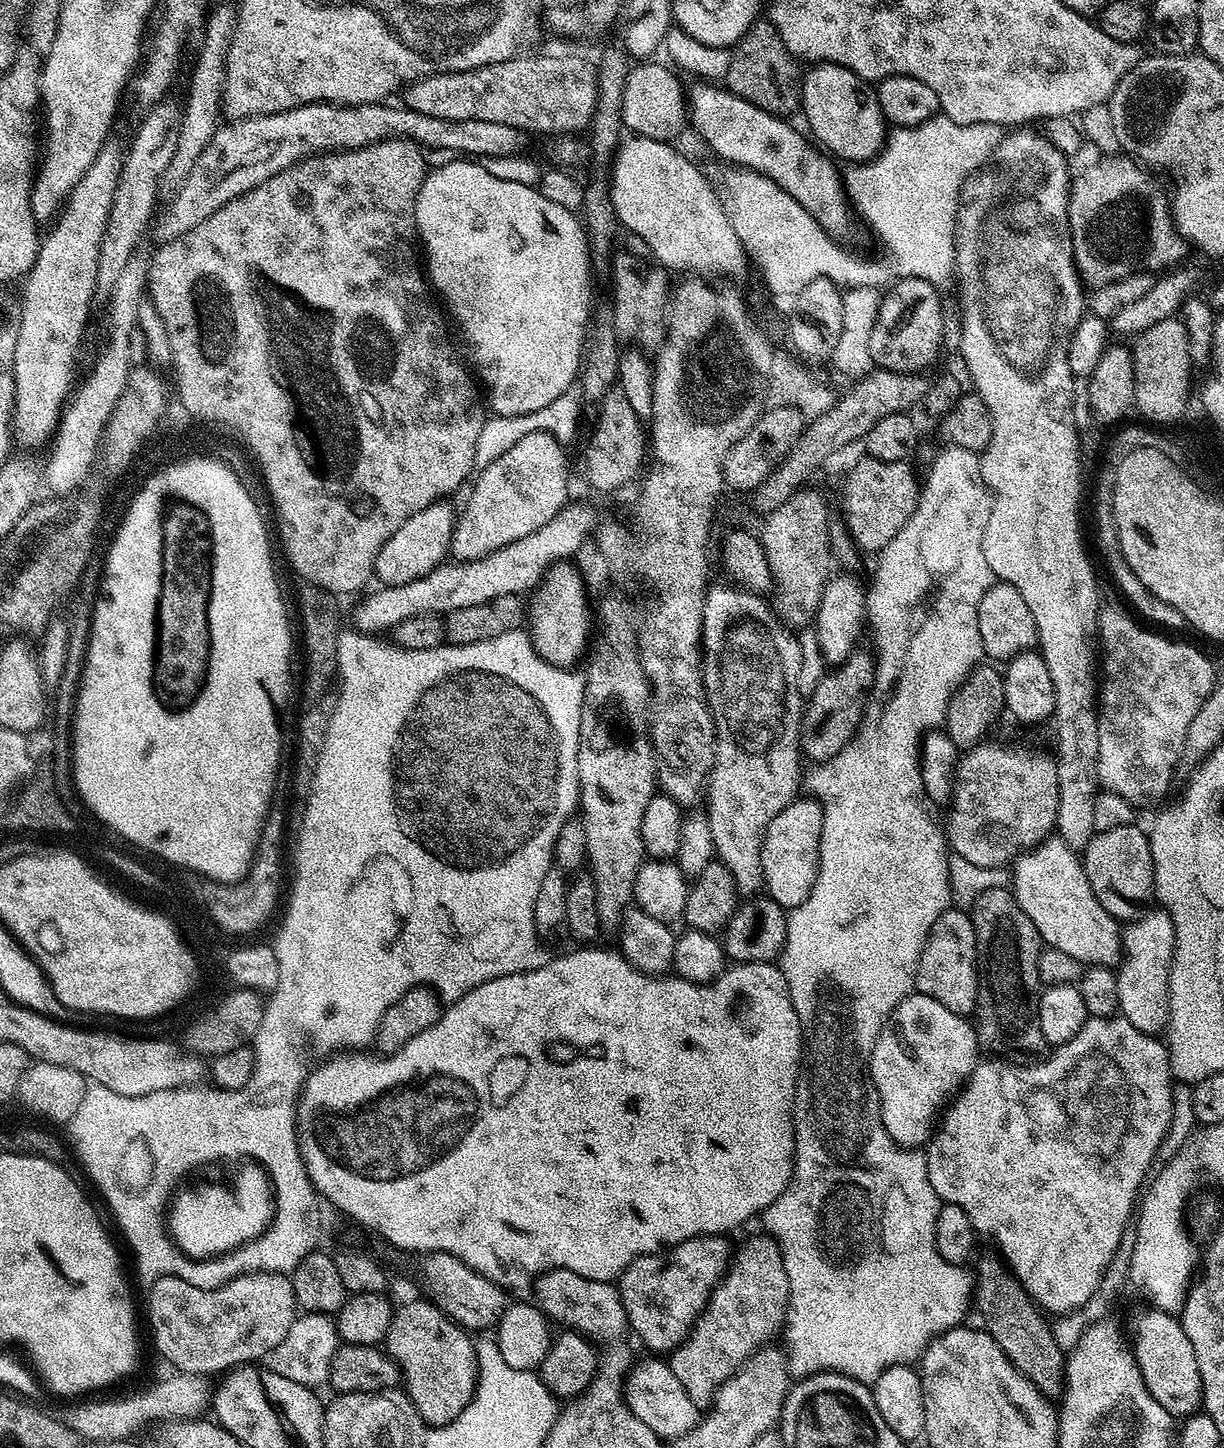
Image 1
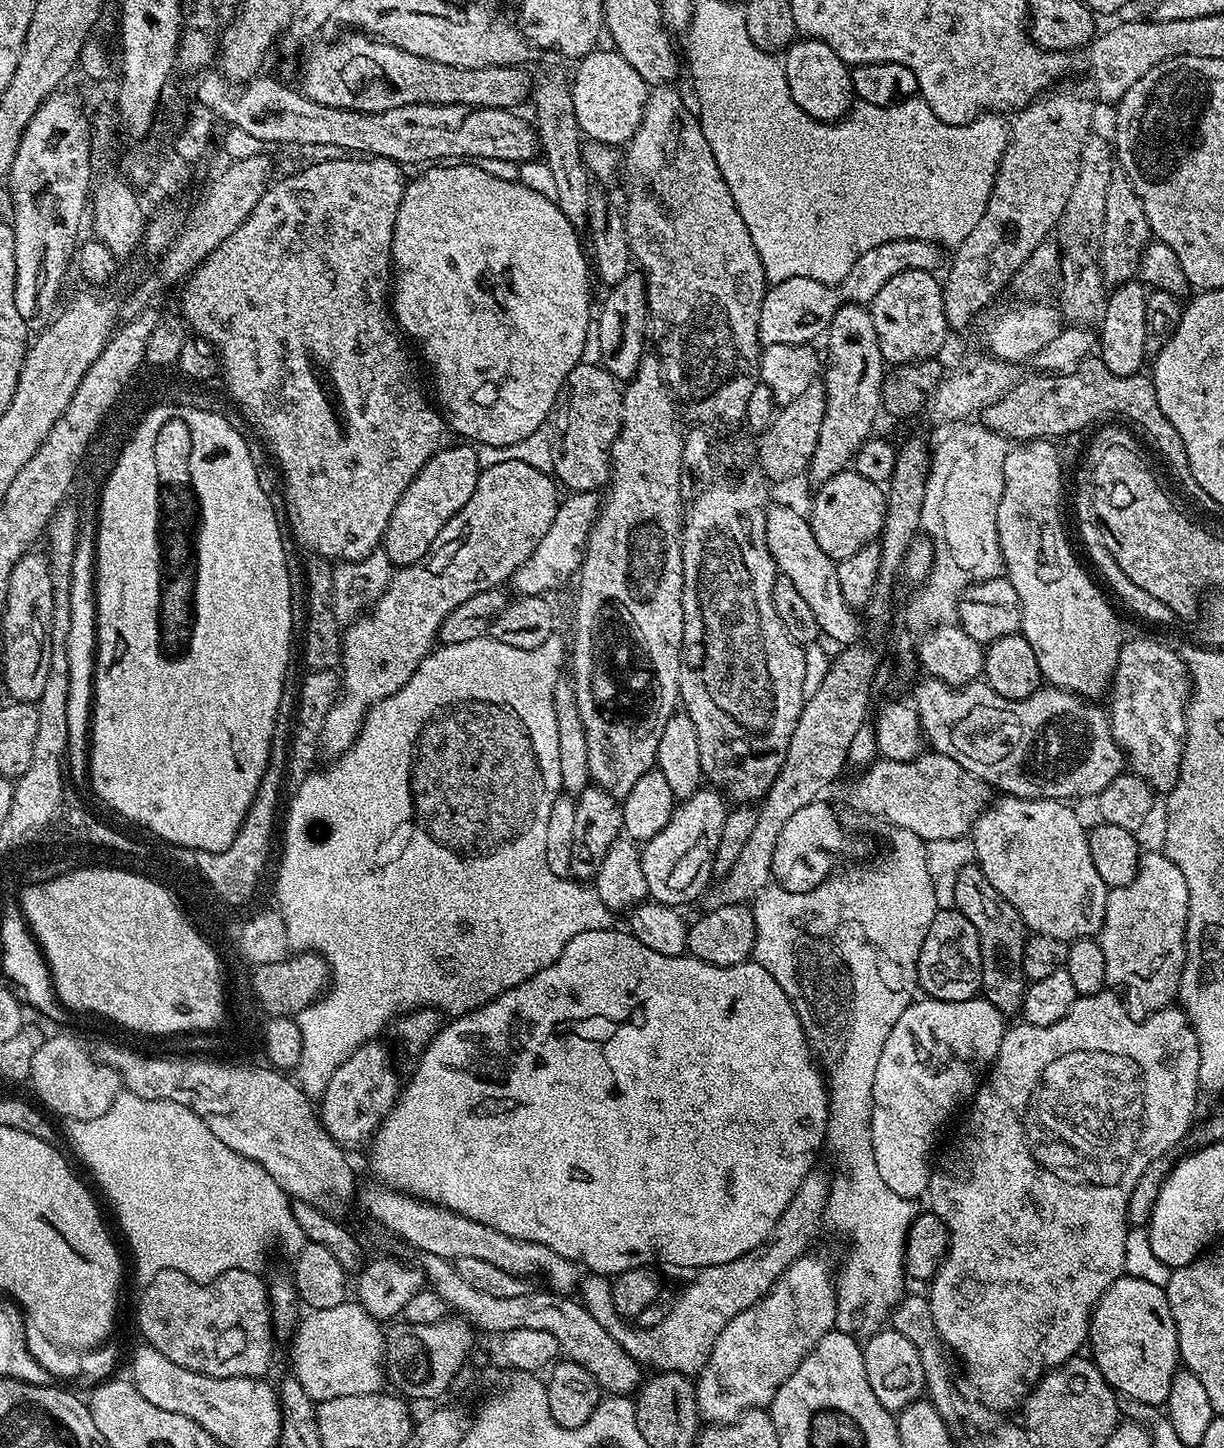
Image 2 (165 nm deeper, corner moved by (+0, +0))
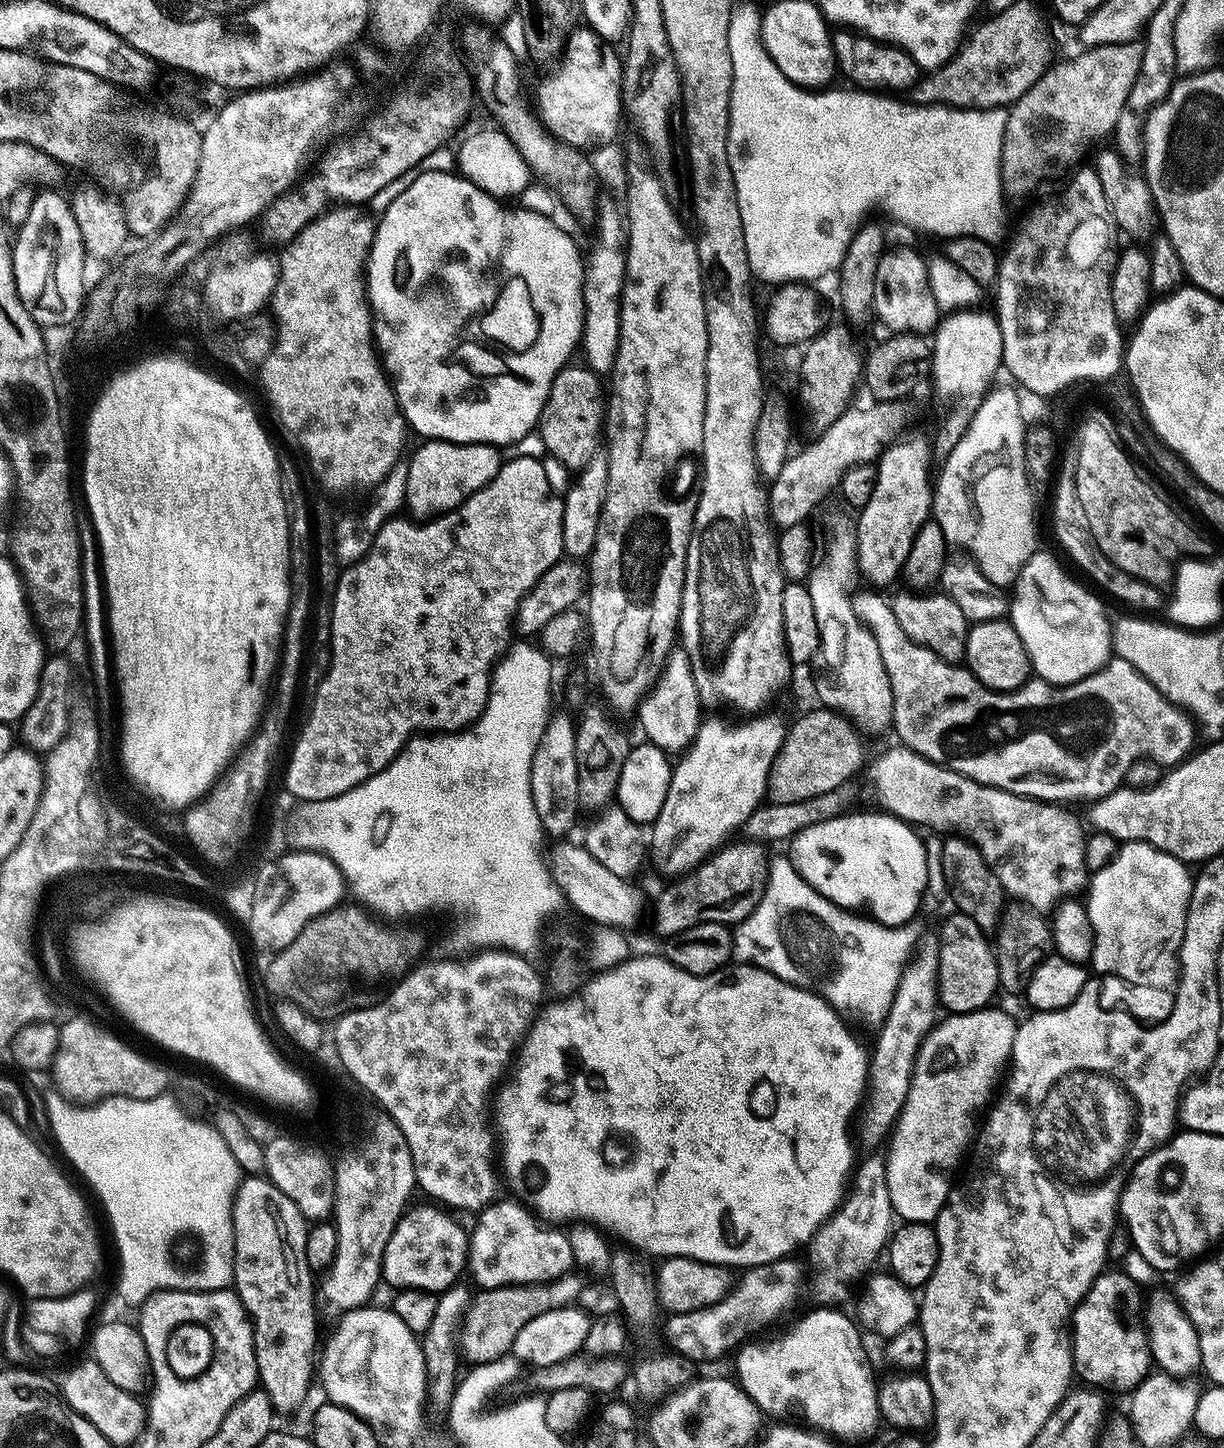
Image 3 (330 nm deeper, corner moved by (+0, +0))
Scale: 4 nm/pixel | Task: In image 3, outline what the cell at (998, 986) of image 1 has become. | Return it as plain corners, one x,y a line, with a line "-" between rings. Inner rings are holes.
949,835
942,843
942,874
948,883
947,895
956,903
955,911
968,916
986,934
995,933
1006,907
1006,893
1002,882
990,870
986,858
967,840

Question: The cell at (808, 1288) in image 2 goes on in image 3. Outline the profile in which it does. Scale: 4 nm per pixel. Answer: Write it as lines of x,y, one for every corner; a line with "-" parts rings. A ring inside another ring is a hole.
880,1154
865,1155
868,1157
861,1164
859,1161
855,1165
850,1187
840,1207
825,1220
807,1245
808,1260
813,1268
812,1296
817,1305
843,1305
840,1303
848,1296
848,1280
859,1281
879,1256
881,1259
894,1231
894,1213
886,1182
885,1157
876,1155

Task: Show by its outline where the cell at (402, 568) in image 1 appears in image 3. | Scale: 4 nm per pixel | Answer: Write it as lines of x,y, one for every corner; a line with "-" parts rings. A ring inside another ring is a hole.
424,440
421,448
407,461
404,508
416,522
427,522
466,503
482,486
498,474
501,449
494,444
455,444
445,440

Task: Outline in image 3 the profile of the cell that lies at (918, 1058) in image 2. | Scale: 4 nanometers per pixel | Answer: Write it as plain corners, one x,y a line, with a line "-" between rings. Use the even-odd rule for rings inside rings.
989,1006
980,1008
976,1012
945,1015
945,1020
943,1017
925,1033
924,1040
916,1051
916,1060
912,1066
912,1081
900,1117
896,1119
890,1139
887,1141
888,1152
886,1151
884,1161
892,1210
901,1221
909,1224
932,1224
935,1221
954,1187
952,1171
959,1166
960,1159
962,1159
961,1164
965,1159
977,1135
978,1121
989,1107
1009,1067
1018,1024
1015,1019
1012,1021
1010,1013
996,1007

